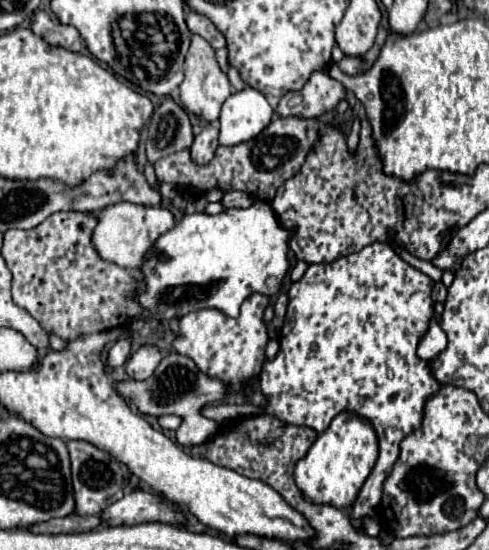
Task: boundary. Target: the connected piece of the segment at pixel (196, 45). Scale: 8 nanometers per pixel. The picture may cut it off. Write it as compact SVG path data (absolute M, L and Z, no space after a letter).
M199 35L191 37L191 45L183 63L183 71L185 71L185 79L179 85L179 97L181 97L181 105L187 113L193 113L209 123L219 119L219 111L221 105L225 103L225 99L231 95L231 85L227 75L219 69L217 61L215 61L215 51L213 47L209 47L209 43L205 43L205 39L201 39Z

